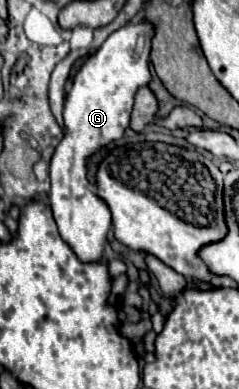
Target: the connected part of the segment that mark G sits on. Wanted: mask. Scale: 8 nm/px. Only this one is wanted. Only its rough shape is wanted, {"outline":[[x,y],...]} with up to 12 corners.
{"outline":[[141,20],[115,30],[75,74],[49,204],[83,262],[103,258],[109,206],[87,160],[123,136],[135,92]]}

